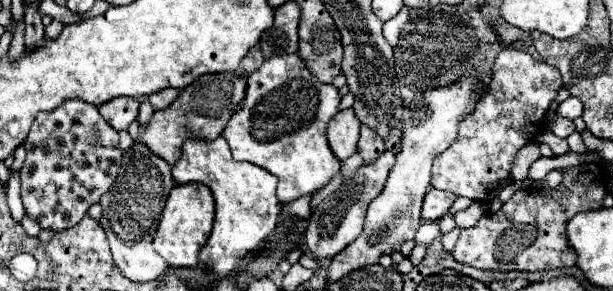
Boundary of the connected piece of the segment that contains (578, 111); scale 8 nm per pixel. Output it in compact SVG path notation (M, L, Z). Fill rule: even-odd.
M569 96L565 102L559 104L559 110L557 110L557 112L559 112L561 116L565 116L565 118L575 120L575 118L579 118L579 116L583 114L583 104L581 104L581 100Z

